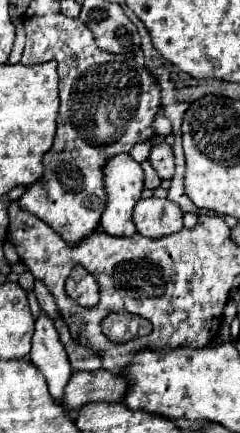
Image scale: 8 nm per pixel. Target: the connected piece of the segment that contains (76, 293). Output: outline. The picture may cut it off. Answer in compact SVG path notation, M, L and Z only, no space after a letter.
M73 266L67 282L65 282L65 292L69 298L73 298L79 306L93 308L99 302L99 286L83 266Z

